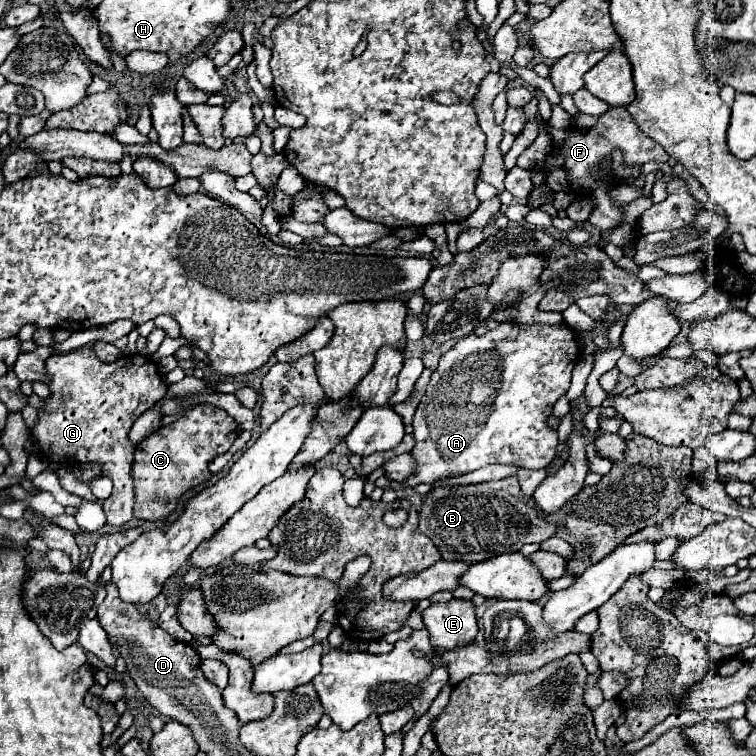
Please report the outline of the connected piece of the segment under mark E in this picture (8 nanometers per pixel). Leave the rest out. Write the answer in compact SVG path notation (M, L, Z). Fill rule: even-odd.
M452 598L450 602L430 604L422 612L422 622L430 632L430 644L440 650L468 646L478 634L476 606L472 600Z

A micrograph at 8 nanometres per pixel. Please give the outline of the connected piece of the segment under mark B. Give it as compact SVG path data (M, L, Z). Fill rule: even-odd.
M634 436L628 442L626 460L614 462L612 470L602 476L602 480L596 486L584 486L584 490L564 508L560 508L556 514L544 514L538 508L534 508L534 500L524 498L518 486L516 478L504 478L496 482L484 482L484 484L470 484L470 486L454 486L454 488L438 488L426 496L426 502L420 510L420 532L432 538L432 542L442 552L444 560L462 560L462 562L480 562L488 560L506 552L518 552L528 542L542 542L552 536L558 536L566 542L570 542L576 550L576 560L570 564L570 572L580 576L582 568L588 564L582 562L580 548L584 538L592 536L594 550L590 564L602 560L608 552L612 552L616 546L620 546L630 534L634 534L640 528L660 524L666 520L678 506L686 504L686 496L682 492L682 482L678 476L690 476L690 464L692 464L692 450L686 446L662 446L646 436Z

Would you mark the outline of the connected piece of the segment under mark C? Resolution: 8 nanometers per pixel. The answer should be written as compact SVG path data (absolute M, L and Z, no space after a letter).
M198 404L188 412L182 412L174 422L164 424L162 428L158 428L154 434L150 434L148 438L144 438L136 450L134 450L134 462L132 462L132 480L134 480L134 516L142 518L142 520L164 520L174 508L178 498L190 490L192 486L198 486L202 482L206 482L212 474L208 470L208 462L226 452L232 442L238 436L238 424L234 422L234 418L230 414L226 414L226 410L222 408L214 408L212 404Z

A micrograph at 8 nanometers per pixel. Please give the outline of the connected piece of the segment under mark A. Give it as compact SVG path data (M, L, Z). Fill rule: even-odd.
M502 322L496 330L490 330L486 336L466 336L462 340L458 340L458 344L448 350L442 358L438 368L432 372L432 378L428 382L426 394L422 396L422 402L418 404L418 410L414 414L414 438L416 438L416 446L412 450L416 462L418 462L418 470L404 479L407 488L415 488L416 484L424 482L424 484L432 484L432 480L438 478L446 478L450 474L466 474L472 470L478 470L482 466L488 464L514 464L514 466L522 466L522 468L546 468L554 454L556 454L556 444L558 444L558 434L554 430L550 430L546 426L546 418L552 414L552 406L556 404L556 400L566 394L566 390L570 388L570 376L572 370L576 366L578 360L578 346L576 346L576 338L572 334L572 330L562 324L562 326L546 326L546 324L532 324L532 326L522 326L518 328L514 322Z

